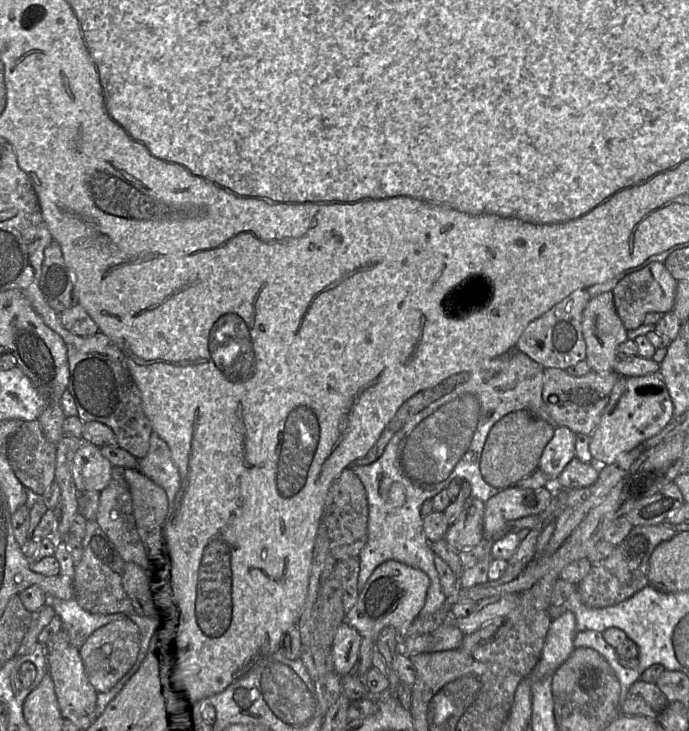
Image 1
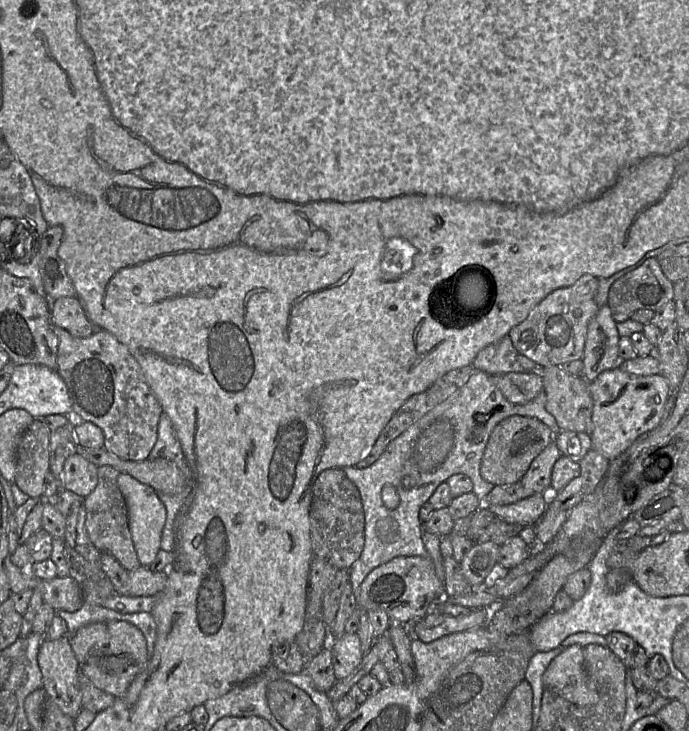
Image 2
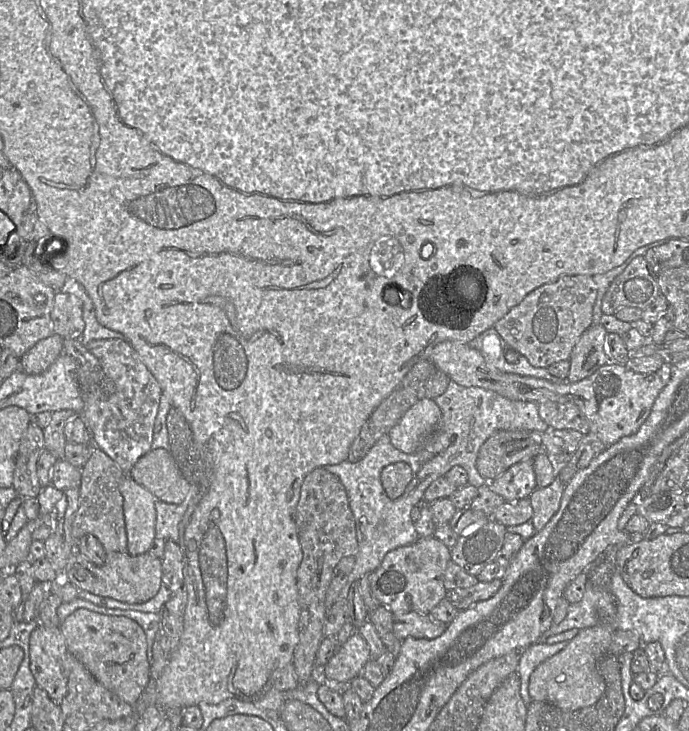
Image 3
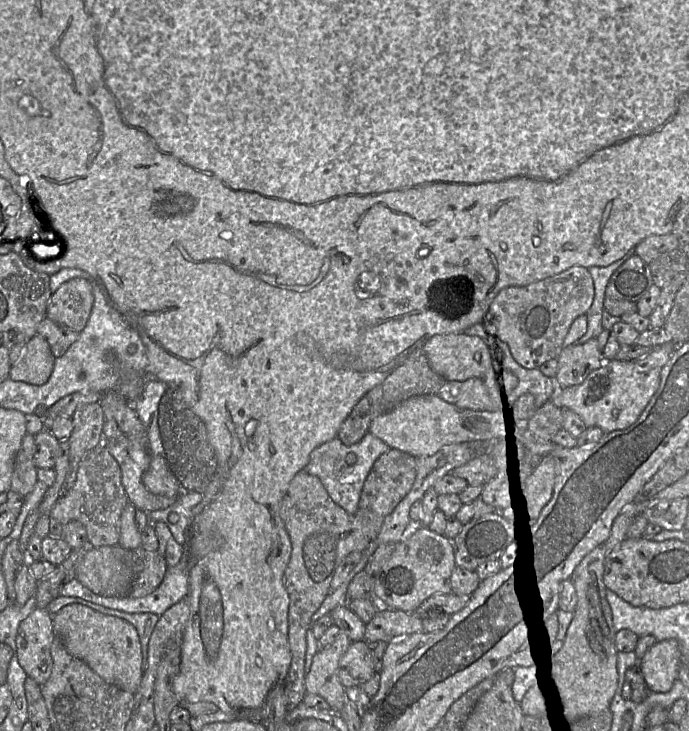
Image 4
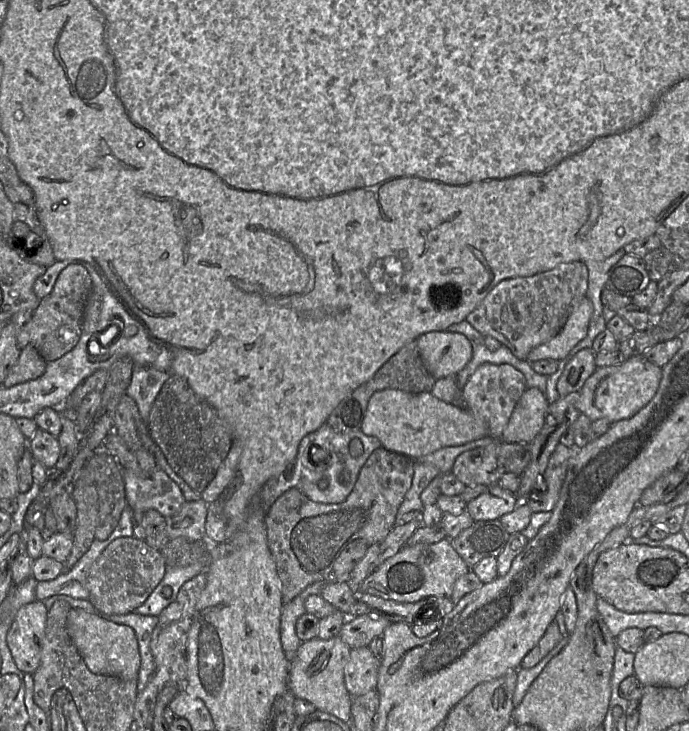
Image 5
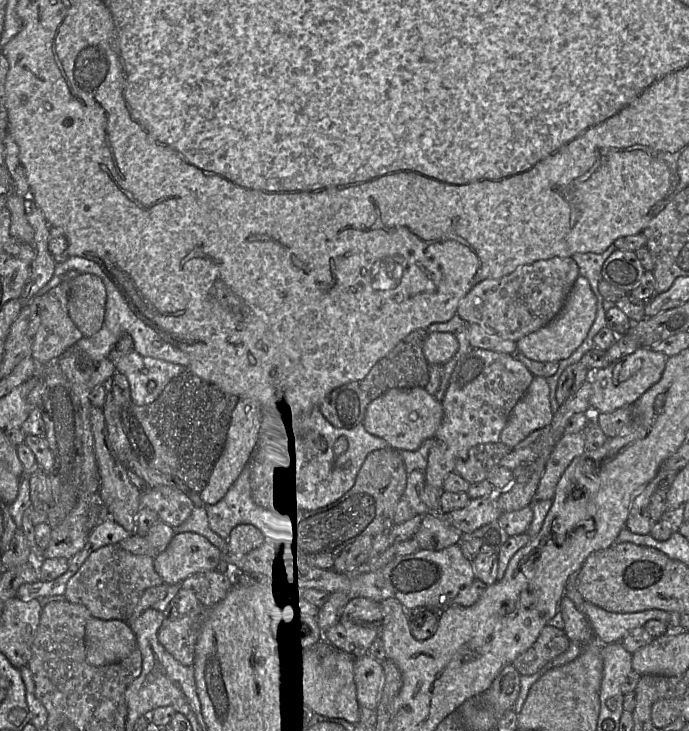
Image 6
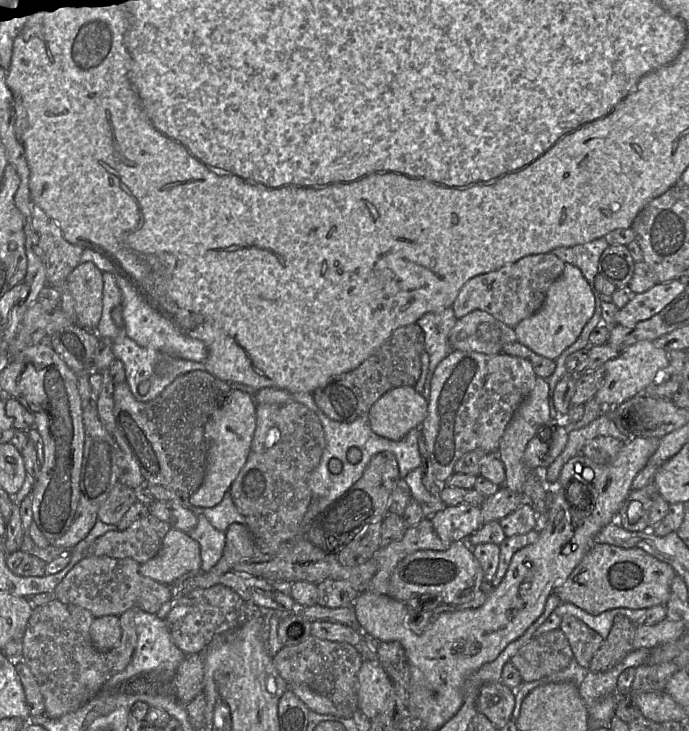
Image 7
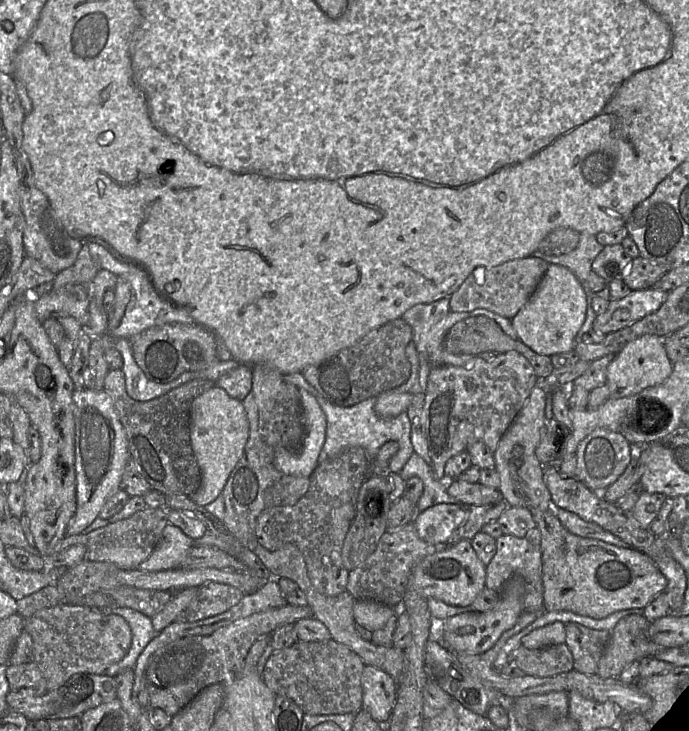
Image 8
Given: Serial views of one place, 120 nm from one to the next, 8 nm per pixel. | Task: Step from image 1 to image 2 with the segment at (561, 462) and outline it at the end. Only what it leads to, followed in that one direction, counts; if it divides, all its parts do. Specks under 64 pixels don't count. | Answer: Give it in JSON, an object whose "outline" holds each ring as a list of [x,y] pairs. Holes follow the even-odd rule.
{"outline":[[[552,441],[531,463],[520,483],[534,494],[549,494],[552,471],[556,461],[562,456],[555,441]]]}

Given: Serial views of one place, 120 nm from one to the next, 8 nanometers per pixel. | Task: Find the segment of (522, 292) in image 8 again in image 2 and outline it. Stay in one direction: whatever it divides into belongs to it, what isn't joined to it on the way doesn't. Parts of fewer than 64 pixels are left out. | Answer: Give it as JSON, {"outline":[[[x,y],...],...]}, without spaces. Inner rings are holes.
{"outline":[[[584,275],[573,285],[548,294],[524,321],[509,331],[508,336],[516,351],[539,367],[561,366],[582,359],[588,325],[600,308],[595,300],[597,287],[595,276]]]}

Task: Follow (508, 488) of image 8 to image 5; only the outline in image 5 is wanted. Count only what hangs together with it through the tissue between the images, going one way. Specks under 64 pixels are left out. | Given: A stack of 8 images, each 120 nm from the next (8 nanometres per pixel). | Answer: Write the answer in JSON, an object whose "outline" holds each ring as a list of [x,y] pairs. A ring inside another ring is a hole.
{"outline":[[[528,388],[517,403],[500,441],[529,444],[545,425],[550,403],[538,388]]]}

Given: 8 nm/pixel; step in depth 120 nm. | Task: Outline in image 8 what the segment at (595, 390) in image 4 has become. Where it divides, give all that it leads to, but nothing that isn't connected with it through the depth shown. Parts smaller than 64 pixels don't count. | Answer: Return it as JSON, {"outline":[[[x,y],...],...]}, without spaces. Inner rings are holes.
{"outline":[[[644,335],[624,346],[607,367],[610,397],[619,399],[635,395],[642,390],[661,384],[672,373],[673,363],[669,359],[662,338]]]}

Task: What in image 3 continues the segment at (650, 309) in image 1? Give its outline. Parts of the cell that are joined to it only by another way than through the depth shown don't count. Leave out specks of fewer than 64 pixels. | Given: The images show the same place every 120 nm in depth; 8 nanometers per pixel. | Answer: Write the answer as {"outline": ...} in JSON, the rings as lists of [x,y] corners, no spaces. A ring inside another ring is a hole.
{"outline":[[[637,256],[611,282],[602,299],[601,310],[607,315],[615,315],[622,307],[644,310],[660,294],[657,275],[653,268],[644,256]]]}

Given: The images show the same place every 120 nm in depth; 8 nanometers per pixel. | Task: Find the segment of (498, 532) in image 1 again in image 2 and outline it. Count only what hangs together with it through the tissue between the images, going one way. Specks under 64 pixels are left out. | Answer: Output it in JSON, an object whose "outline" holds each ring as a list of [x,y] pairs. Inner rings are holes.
{"outline":[[[534,494],[516,503],[487,506],[501,520],[522,527],[535,525],[543,517],[549,494]]]}

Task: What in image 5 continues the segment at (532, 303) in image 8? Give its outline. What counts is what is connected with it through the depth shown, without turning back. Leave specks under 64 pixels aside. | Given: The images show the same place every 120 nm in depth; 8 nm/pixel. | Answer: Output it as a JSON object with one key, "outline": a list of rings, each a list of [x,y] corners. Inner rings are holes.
{"outline":[[[588,297],[583,298],[568,317],[562,330],[548,342],[530,351],[527,356],[529,363],[545,359],[564,359],[571,349],[586,337],[592,313],[592,302]]]}

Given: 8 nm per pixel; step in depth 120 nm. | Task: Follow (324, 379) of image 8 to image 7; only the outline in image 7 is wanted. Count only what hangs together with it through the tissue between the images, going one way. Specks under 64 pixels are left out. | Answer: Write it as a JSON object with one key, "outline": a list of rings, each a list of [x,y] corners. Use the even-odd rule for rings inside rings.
{"outline":[[[416,323],[401,326],[356,369],[341,374],[313,392],[316,405],[330,419],[350,423],[368,414],[372,405],[386,392],[402,386],[414,386],[421,375],[421,350],[424,331]]]}

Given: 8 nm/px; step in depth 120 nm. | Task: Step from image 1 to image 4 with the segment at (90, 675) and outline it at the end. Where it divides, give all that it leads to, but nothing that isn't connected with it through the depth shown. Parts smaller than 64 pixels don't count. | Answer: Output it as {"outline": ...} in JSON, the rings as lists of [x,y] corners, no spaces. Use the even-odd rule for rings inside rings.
{"outline":[[[83,604],[64,606],[53,615],[53,627],[68,652],[85,662],[109,684],[135,694],[143,677],[141,643],[136,628],[126,620],[105,615]]]}

